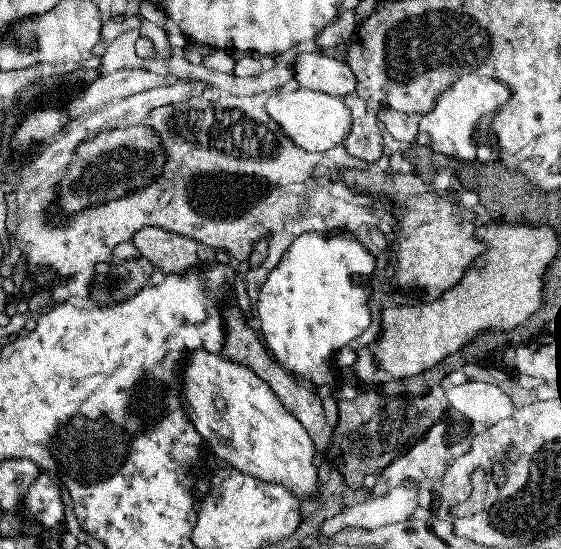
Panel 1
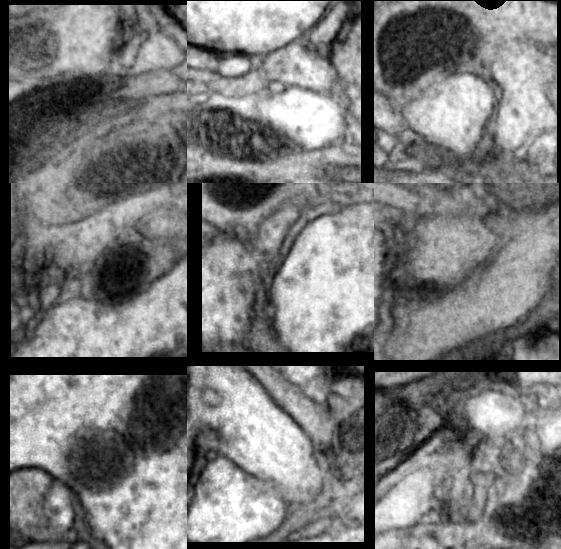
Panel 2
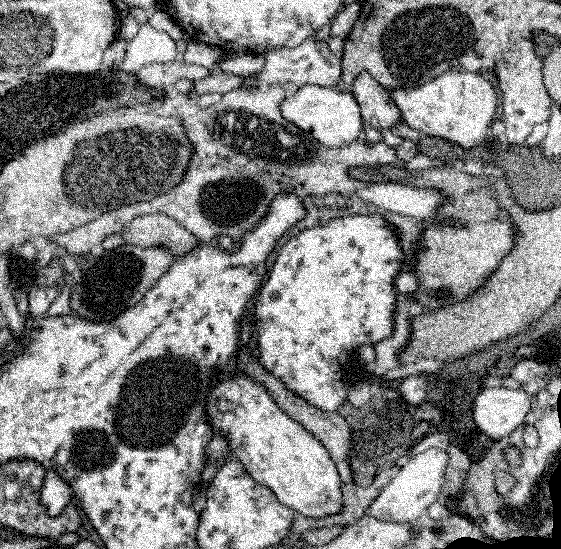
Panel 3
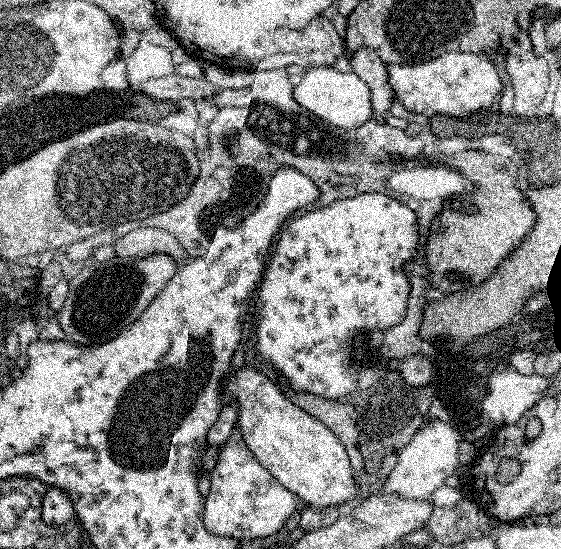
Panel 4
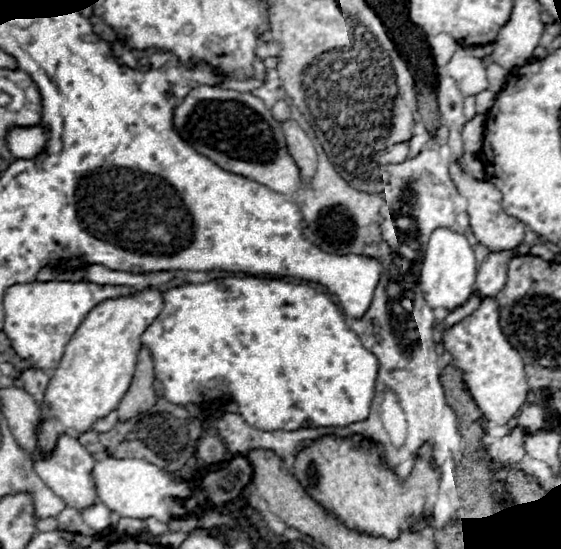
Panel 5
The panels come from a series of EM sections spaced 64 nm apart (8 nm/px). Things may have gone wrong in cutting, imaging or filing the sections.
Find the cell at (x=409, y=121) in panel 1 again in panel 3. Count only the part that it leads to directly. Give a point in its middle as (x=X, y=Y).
(x=376, y=106)

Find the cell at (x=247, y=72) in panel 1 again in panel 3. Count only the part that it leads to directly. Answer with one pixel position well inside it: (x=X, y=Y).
(x=245, y=66)

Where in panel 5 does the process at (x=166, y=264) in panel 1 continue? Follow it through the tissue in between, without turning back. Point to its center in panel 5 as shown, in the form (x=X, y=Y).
(x=303, y=151)

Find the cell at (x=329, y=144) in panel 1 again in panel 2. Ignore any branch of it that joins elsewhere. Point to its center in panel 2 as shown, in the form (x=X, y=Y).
(x=310, y=118)

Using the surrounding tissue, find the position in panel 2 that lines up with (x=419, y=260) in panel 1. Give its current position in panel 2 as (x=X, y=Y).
(x=416, y=254)

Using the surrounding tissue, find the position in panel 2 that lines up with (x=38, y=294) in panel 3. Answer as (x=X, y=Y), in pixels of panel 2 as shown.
(x=49, y=284)

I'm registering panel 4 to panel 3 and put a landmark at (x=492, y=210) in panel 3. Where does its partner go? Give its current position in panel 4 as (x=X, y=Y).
(x=496, y=193)

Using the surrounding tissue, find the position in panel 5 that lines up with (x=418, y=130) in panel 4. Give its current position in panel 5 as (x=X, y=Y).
(x=434, y=352)

